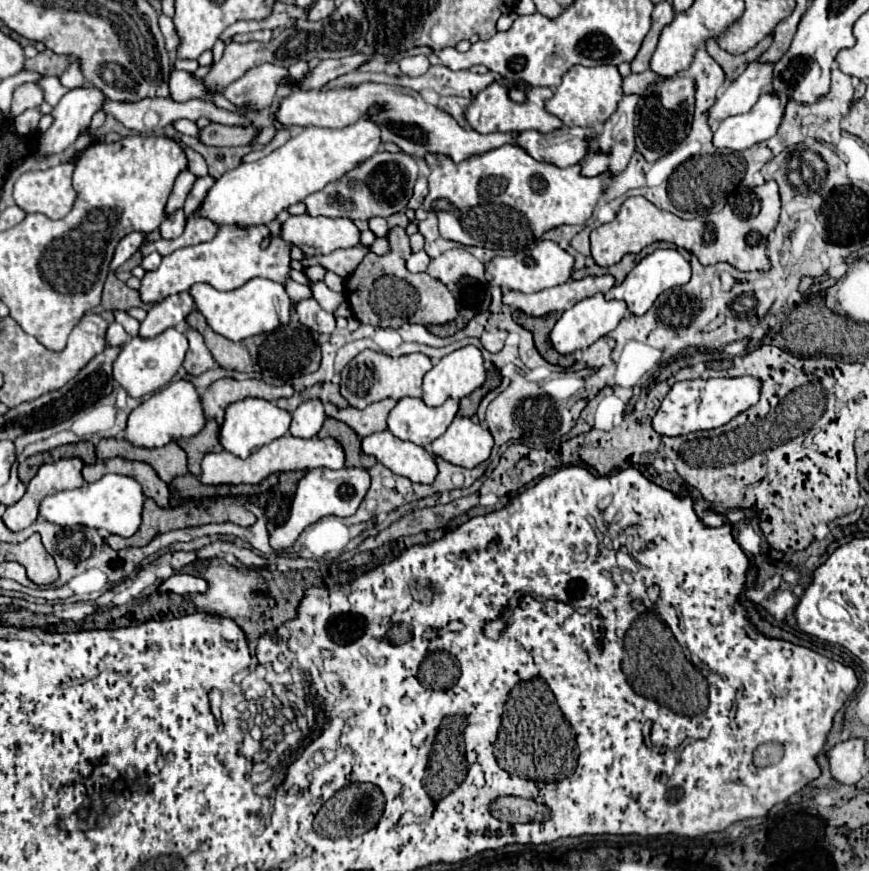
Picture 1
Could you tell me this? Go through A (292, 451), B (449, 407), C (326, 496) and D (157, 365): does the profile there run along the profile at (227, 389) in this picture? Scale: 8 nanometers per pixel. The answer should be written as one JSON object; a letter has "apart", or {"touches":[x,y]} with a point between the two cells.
{"A":"apart","B":"apart","C":"apart","D":"apart"}

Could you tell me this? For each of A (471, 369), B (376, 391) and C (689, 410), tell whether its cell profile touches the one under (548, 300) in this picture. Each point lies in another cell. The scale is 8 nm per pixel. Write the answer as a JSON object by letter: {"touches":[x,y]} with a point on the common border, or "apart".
{"A":"apart","B":"apart","C":"apart"}

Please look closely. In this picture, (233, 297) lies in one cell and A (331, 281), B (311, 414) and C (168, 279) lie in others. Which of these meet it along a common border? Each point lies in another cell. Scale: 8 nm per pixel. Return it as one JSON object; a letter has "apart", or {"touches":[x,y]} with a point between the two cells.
{"A":"apart","B":"apart","C":{"touches":[238,286]}}

